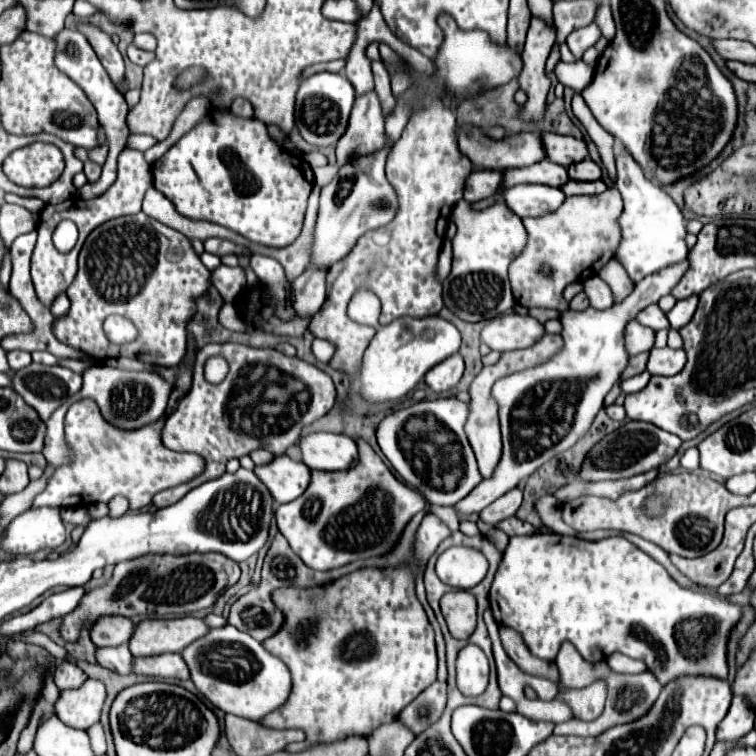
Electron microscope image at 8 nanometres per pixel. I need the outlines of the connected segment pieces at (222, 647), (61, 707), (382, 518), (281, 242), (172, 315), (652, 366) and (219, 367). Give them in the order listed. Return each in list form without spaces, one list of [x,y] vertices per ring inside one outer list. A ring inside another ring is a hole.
[[[233,625],[211,629],[205,637],[185,647],[181,655],[191,669],[195,687],[225,713],[259,723],[269,713],[283,707],[285,699],[291,695],[291,673],[287,665],[279,657],[273,657],[259,641],[249,637],[249,633]]]
[[[87,679],[85,685],[81,685],[79,689],[61,691],[55,713],[69,727],[89,729],[91,725],[101,721],[105,697],[105,685],[97,679]]]
[[[357,441],[357,445],[359,445],[359,463],[355,467],[351,467],[349,471],[341,471],[341,473],[311,471],[309,489],[295,501],[287,505],[279,505],[275,509],[275,519],[277,519],[281,535],[289,539],[291,549],[311,569],[337,569],[337,567],[349,565],[359,559],[381,557],[385,553],[391,553],[405,525],[411,521],[415,513],[423,511],[425,507],[423,495],[419,495],[417,491],[397,481],[393,473],[387,469],[387,465],[383,463],[383,459],[365,441]]]
[[[211,107],[191,131],[187,131],[159,161],[153,163],[153,183],[185,217],[223,225],[257,245],[285,247],[301,233],[307,197],[313,187],[313,171],[305,159],[285,151],[277,141],[273,141],[265,123]]]
[[[145,213],[117,217],[93,229],[85,239],[79,253],[77,277],[67,291],[71,311],[65,319],[55,321],[55,335],[61,343],[81,349],[97,361],[125,355],[141,357],[155,365],[177,365],[187,351],[187,323],[197,311],[195,299],[205,295],[209,287],[211,271],[195,255],[185,235]],[[127,297],[141,301],[127,301]],[[127,303],[139,303],[129,305],[129,309],[135,309],[131,315],[127,315]],[[115,313],[133,319],[139,331],[135,341],[115,345],[107,339],[103,321]]]
[[[651,349],[647,371],[651,375],[677,375],[687,361],[687,355],[683,349]]]
[[[213,357],[213,359],[207,361],[207,365],[205,365],[205,379],[207,381],[213,381],[213,383],[223,381],[225,375],[227,375],[227,363],[225,363],[225,359]]]

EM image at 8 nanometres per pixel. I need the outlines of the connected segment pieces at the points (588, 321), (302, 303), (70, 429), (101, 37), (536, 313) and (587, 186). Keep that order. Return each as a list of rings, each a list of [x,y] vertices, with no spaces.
[[[687,261],[681,265],[675,265],[675,267],[661,269],[659,273],[653,273],[653,275],[645,277],[643,281],[639,281],[627,299],[623,299],[621,303],[615,303],[613,307],[603,309],[603,311],[593,309],[593,307],[589,307],[585,311],[567,309],[565,313],[561,313],[561,325],[563,325],[561,351],[557,351],[549,361],[529,367],[529,369],[523,369],[523,371],[517,371],[513,375],[507,375],[493,385],[491,393],[493,393],[493,399],[497,401],[497,407],[499,407],[499,423],[501,423],[501,433],[503,433],[503,457],[501,457],[491,479],[483,479],[473,489],[473,493],[469,493],[469,497],[465,497],[465,501],[459,501],[457,505],[453,505],[457,515],[471,515],[471,513],[483,511],[497,497],[501,497],[509,489],[517,487],[517,483],[521,479],[527,479],[535,469],[539,469],[545,461],[549,461],[557,453],[573,447],[587,433],[595,415],[603,407],[603,397],[621,379],[623,371],[629,365],[629,353],[625,349],[625,337],[623,337],[625,325],[629,321],[633,321],[641,309],[657,303],[663,295],[667,295],[677,285],[677,281],[681,279],[681,275],[685,271],[687,271]]]
[[[307,267],[291,285],[291,301],[301,317],[311,319],[325,303],[325,271]]]
[[[85,399],[73,403],[65,417],[65,443],[71,463],[55,469],[45,489],[33,499],[31,507],[85,507],[93,503],[109,503],[113,497],[123,495],[131,501],[131,509],[141,509],[151,503],[155,493],[191,481],[203,471],[205,461],[197,453],[175,453],[163,447],[163,421],[165,419],[129,433],[109,425],[101,417],[95,401]]]
[[[79,25],[79,31],[89,39],[89,43],[93,45],[97,57],[101,59],[105,71],[109,73],[113,85],[117,87],[117,91],[123,91],[123,81],[125,81],[125,63],[123,57],[117,49],[117,45],[111,41],[111,37],[107,33],[103,33],[101,29],[93,27],[93,25]]]
[[[529,309],[529,315],[535,317],[539,323],[545,323],[547,319],[559,319],[559,311],[553,309]]]
[[[567,181],[561,191],[565,195],[599,195],[607,189],[603,181]]]

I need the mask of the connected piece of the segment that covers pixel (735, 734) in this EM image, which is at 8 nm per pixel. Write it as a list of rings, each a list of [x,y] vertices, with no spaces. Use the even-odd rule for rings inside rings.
[[[733,697],[731,709],[725,715],[725,719],[721,721],[721,725],[717,727],[717,743],[727,741],[727,743],[735,743],[741,737],[745,737],[751,729],[753,729],[753,719],[755,719],[755,711],[749,705],[749,701],[745,697]]]

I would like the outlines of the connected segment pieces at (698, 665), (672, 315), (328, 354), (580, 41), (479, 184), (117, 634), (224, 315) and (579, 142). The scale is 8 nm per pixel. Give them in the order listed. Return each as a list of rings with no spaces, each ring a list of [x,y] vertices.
[[[557,533],[511,537],[493,579],[489,603],[495,621],[515,629],[523,637],[527,649],[543,661],[551,661],[563,641],[571,641],[585,661],[589,661],[591,649],[601,651],[603,657],[609,657],[611,653],[623,653],[631,659],[639,659],[661,685],[689,675],[727,679],[729,635],[743,617],[743,607],[731,603],[729,597],[695,593],[681,587],[661,563],[651,559],[623,537],[583,541]]]
[[[689,297],[685,301],[677,301],[677,305],[667,313],[667,319],[671,323],[671,329],[681,329],[687,325],[695,313],[697,307],[697,297]]]
[[[315,339],[313,341],[313,353],[319,361],[327,363],[335,355],[335,345],[331,341],[325,341],[325,339]]]
[[[593,21],[591,25],[585,25],[585,27],[577,29],[577,31],[573,31],[573,33],[567,37],[567,45],[569,45],[571,53],[573,53],[577,59],[581,59],[581,53],[583,53],[585,49],[593,47],[599,39],[601,39],[601,29],[599,29],[599,25]]]
[[[475,169],[463,189],[463,197],[469,203],[483,201],[499,193],[503,187],[503,173],[501,171],[491,171],[491,169]]]
[[[101,617],[91,629],[91,639],[97,647],[115,647],[129,643],[135,623],[127,617]]]
[[[225,303],[218,315],[218,322],[223,328],[235,333],[247,333],[247,323],[239,317],[232,303]]]
[[[541,133],[543,143],[545,143],[545,151],[549,161],[569,167],[573,163],[579,163],[583,159],[587,159],[587,145],[583,139],[575,139],[575,137],[565,137],[565,135],[557,135],[557,133]]]

